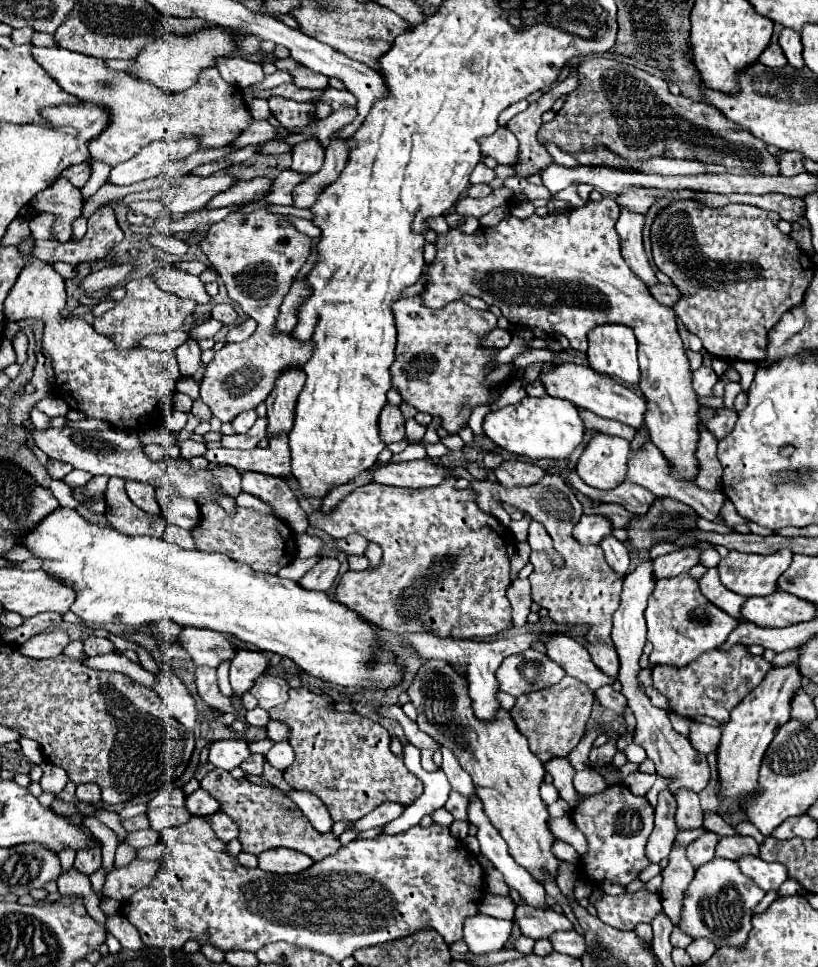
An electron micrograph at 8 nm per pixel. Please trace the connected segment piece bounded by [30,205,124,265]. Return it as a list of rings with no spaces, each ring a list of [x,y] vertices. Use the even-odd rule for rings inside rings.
[[[102,205],[88,219],[88,233],[80,241],[68,241],[60,245],[56,241],[34,241],[30,251],[32,257],[46,263],[84,263],[92,259],[102,259],[110,247],[116,247],[122,241],[124,233],[120,231],[114,211],[108,205]]]

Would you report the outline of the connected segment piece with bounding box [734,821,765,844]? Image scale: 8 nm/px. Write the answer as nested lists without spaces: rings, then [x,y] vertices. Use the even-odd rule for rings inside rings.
[[[742,821],[737,826],[734,827],[738,833],[741,835],[748,835],[753,837],[758,844],[762,844],[765,840],[765,837],[761,832],[749,821]]]

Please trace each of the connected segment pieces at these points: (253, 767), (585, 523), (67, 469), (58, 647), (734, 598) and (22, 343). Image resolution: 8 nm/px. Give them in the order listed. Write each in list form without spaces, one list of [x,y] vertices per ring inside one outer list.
[[[250,755],[240,767],[250,775],[262,775],[262,765],[264,765],[264,755]]]
[[[582,515],[582,519],[572,529],[572,537],[582,545],[598,545],[600,539],[604,539],[610,531],[612,529],[602,515]]]
[[[49,459],[48,473],[53,480],[62,479],[64,475],[70,473],[74,468],[68,463]]]
[[[54,629],[54,631],[40,633],[40,635],[28,639],[18,649],[24,657],[30,657],[30,659],[50,659],[50,657],[56,657],[58,653],[62,653],[62,649],[68,643],[70,643],[68,635],[60,629]]]
[[[708,569],[708,573],[698,581],[700,583],[700,591],[702,595],[714,603],[716,607],[720,607],[722,611],[726,611],[730,617],[734,617],[736,621],[744,621],[744,617],[740,615],[742,605],[746,603],[748,597],[744,595],[736,595],[730,589],[726,589],[720,583],[720,577],[716,577],[716,569]]]
[[[18,331],[14,337],[14,349],[16,349],[16,363],[18,365],[26,363],[26,345],[28,345],[26,335],[22,331]]]

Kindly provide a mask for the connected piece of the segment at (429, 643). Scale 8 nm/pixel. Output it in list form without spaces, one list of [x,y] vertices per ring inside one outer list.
[[[404,633],[406,647],[416,649],[416,653],[424,659],[444,659],[454,667],[462,667],[468,679],[468,695],[472,697],[472,709],[474,715],[480,721],[494,721],[496,711],[500,709],[500,701],[496,693],[500,691],[498,679],[496,679],[496,669],[500,667],[502,659],[512,655],[512,653],[522,653],[530,649],[534,643],[544,641],[544,635],[540,633],[518,633],[518,635],[508,635],[508,637],[498,637],[494,641],[460,641],[452,637],[436,637],[432,633]]]

